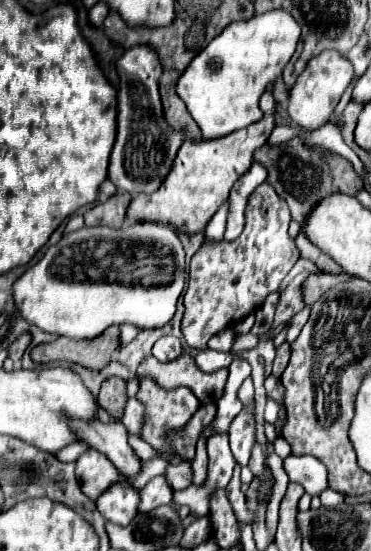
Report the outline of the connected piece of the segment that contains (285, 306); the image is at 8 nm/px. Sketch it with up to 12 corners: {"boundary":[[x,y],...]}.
{"boundary":[[308,271],[298,275],[280,293],[274,325],[286,323],[304,307],[302,283]]}

